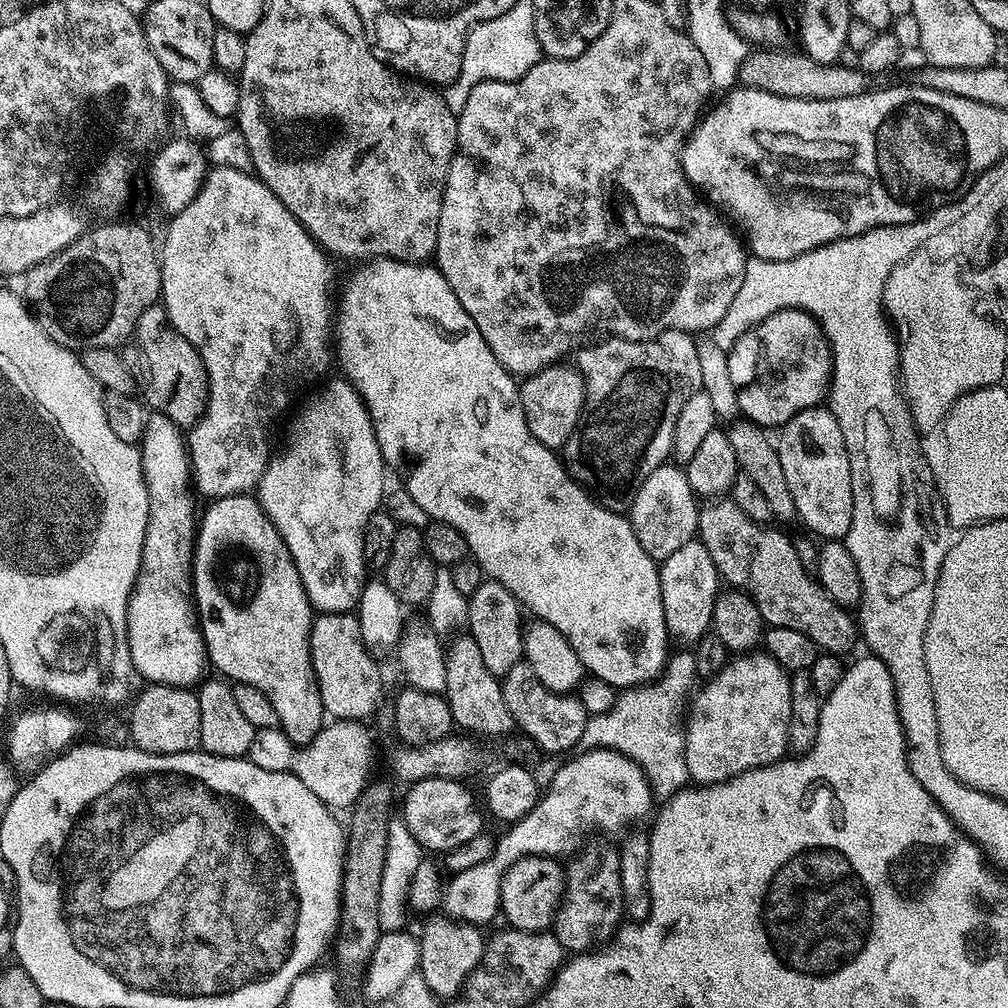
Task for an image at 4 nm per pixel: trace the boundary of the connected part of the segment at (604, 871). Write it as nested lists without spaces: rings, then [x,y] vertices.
[[[613,847],[586,853],[577,855],[571,861],[573,864],[567,865],[564,902],[554,925],[554,935],[568,954],[588,954],[603,949],[620,931],[625,919],[619,851]]]

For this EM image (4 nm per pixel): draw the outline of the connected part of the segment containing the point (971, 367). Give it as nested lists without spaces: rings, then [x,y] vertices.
[[[928,239],[907,260],[894,266],[884,283],[884,310],[898,341],[898,379],[902,395],[912,415],[912,423],[921,433],[939,429],[954,402],[974,388],[985,388],[989,380],[1001,383],[1003,378],[1003,336],[1000,332],[964,332],[964,320],[972,320],[972,310],[964,308],[960,288],[956,288],[956,252],[948,252],[952,264],[944,264],[944,252],[936,239]]]

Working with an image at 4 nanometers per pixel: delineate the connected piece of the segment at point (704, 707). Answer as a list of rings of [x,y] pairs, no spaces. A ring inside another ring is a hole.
[[[740,654],[735,658],[729,659],[721,672],[717,676],[711,677],[707,681],[708,684],[700,693],[695,693],[696,701],[692,704],[692,710],[688,714],[688,728],[683,729],[684,733],[684,749],[686,750],[686,770],[688,771],[688,779],[693,785],[705,786],[707,784],[725,784],[730,778],[734,778],[738,774],[742,774],[746,770],[754,770],[761,768],[767,764],[774,764],[777,760],[785,759],[788,752],[788,723],[790,722],[790,676],[784,671],[784,667],[778,662],[774,662],[774,658],[770,658],[767,654]]]

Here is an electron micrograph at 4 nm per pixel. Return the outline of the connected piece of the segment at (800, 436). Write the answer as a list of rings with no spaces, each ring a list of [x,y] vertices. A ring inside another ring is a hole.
[[[828,406],[807,408],[783,424],[778,435],[780,441],[777,439],[774,445],[791,497],[794,498],[799,523],[804,523],[813,532],[809,533],[821,541],[843,541],[854,518],[854,490],[846,438],[842,438],[838,418],[834,418]]]

